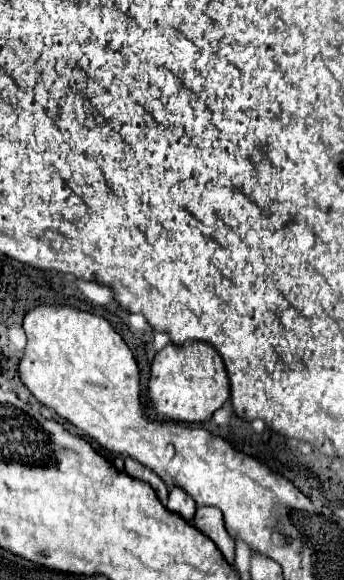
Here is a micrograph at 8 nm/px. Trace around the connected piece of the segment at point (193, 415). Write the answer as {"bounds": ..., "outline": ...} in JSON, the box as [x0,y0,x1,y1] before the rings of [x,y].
{"bounds":[147,340,229,422],"outline":[[[199,340],[181,346],[169,342],[163,350],[157,352],[151,364],[147,396],[153,410],[149,414],[153,418],[177,420],[177,422],[209,420],[213,412],[219,410],[223,402],[229,398],[229,378],[219,352],[211,344]]]}

